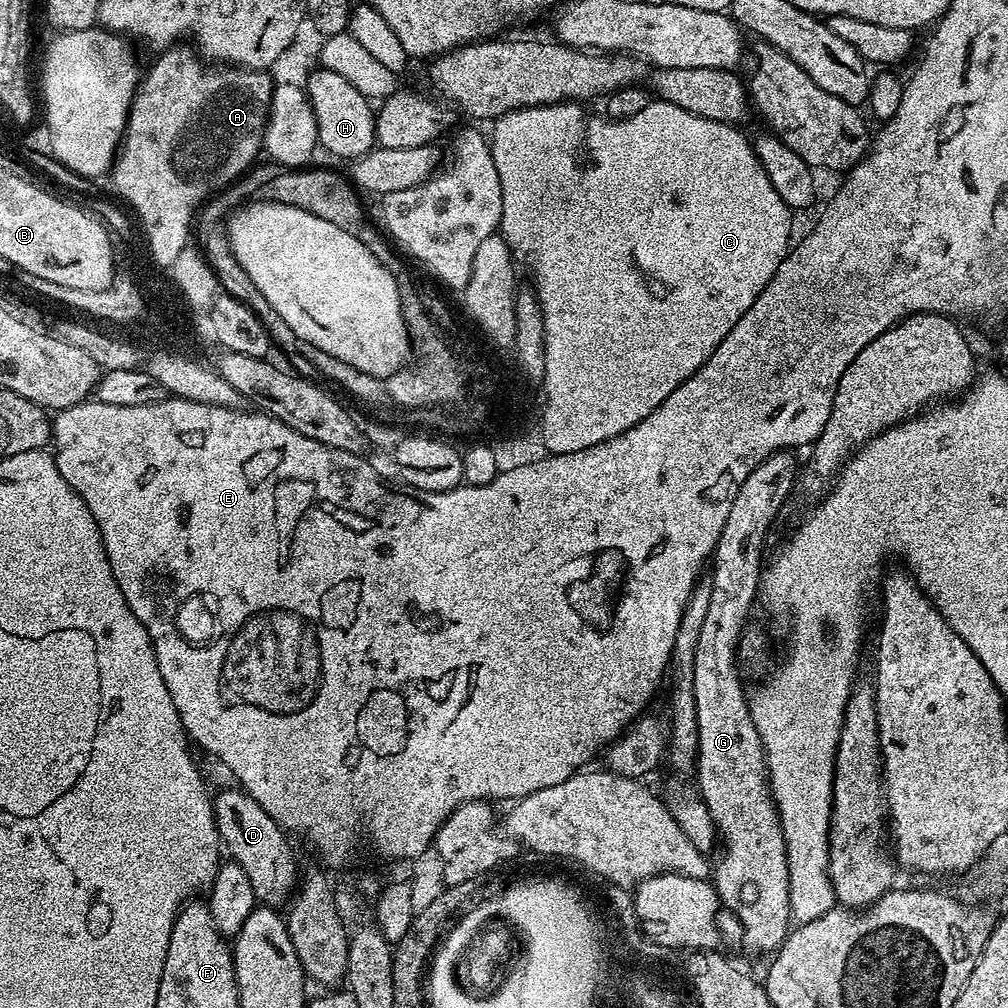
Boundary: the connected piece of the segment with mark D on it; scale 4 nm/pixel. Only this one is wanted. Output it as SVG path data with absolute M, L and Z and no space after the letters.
M236 786L231 787L226 789L225 792L215 793L212 802L216 829L220 835L223 851L227 855L229 852L232 855L229 856L231 863L242 866L242 870L250 877L250 886L254 886L257 901L269 908L279 909L291 901L298 887L296 852L292 849L291 842L288 841L291 840L289 833L285 832L278 822L274 822L274 818L270 818L270 814L266 814L266 810L262 810L262 806L258 806L258 802L254 802L254 798L250 798L247 792Z

